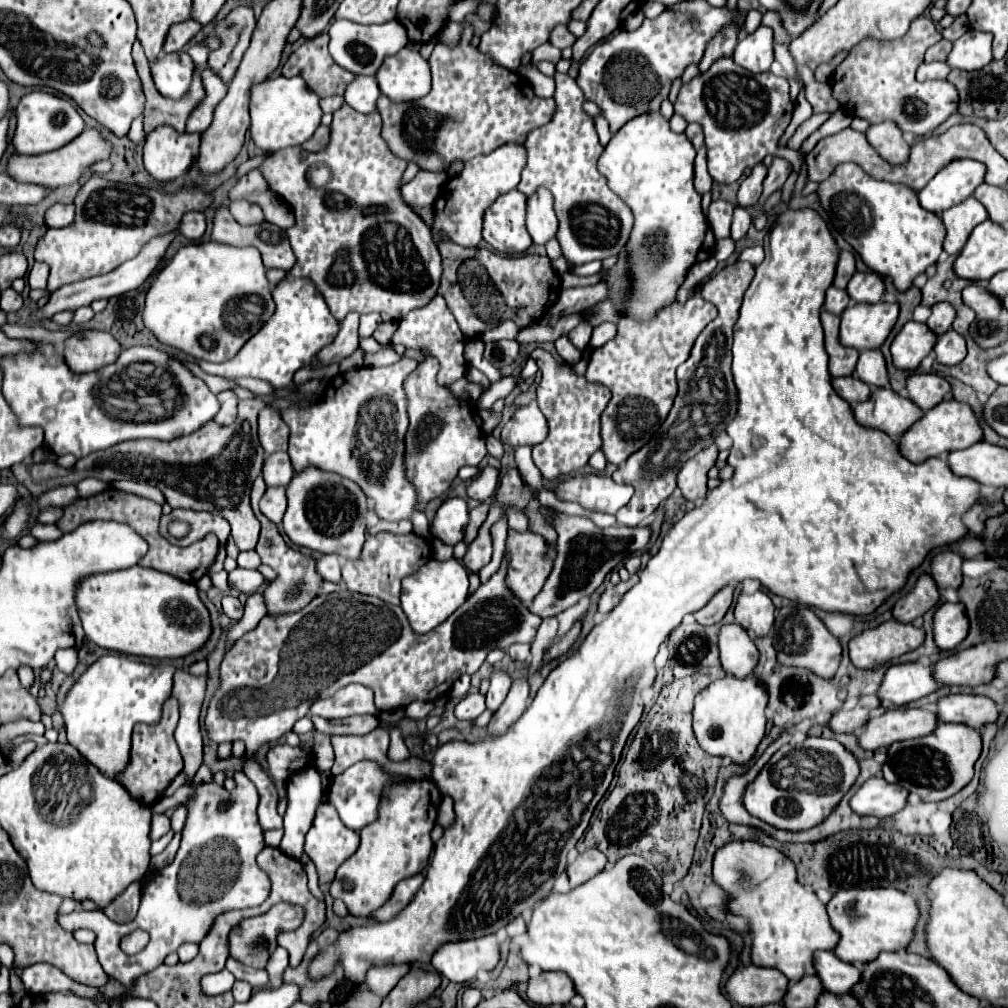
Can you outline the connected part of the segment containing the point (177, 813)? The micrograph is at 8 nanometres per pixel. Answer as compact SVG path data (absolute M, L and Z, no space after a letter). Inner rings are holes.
M180 806L180 808L176 808L176 810L172 812L172 816L170 816L172 830L174 830L174 832L180 832L182 826L184 826L184 820L186 820L186 808Z

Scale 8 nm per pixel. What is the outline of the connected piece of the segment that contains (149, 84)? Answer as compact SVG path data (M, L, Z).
M138 40L134 42L132 48L132 58L138 70L138 76L142 80L142 88L146 94L146 110L144 110L144 132L152 132L156 126L168 124L172 128L176 128L178 132L184 132L184 124L186 118L190 116L190 112L198 106L198 102L204 98L204 88L202 88L202 80L200 74L194 74L194 80L190 84L190 96L186 96L186 100L166 100L154 86L152 76L150 76L150 62L146 60L142 46L138 44Z

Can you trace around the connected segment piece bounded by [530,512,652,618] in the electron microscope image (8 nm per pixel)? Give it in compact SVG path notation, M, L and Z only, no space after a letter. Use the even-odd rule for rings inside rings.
M560 512L560 518L554 522L554 528L558 532L558 546L562 546L558 552L556 562L556 574L554 568L538 592L538 596L530 604L530 612L534 612L540 618L556 616L554 606L562 612L570 606L574 606L580 598L590 596L606 578L606 574L624 558L630 554L642 550L650 540L650 526L612 526L612 528L598 528L592 520L582 516L568 516Z

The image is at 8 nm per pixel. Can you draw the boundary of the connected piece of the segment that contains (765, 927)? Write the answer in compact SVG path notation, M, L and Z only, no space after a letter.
M730 842L720 848L714 856L712 874L734 874L734 892L730 900L730 912L748 918L752 930L752 962L756 966L776 968L790 982L802 980L802 976L814 976L816 968L812 956L816 950L832 950L838 944L838 932L830 928L826 916L826 904L816 898L816 894L796 882L794 864L778 850L762 846L758 842Z

